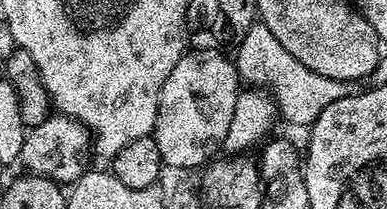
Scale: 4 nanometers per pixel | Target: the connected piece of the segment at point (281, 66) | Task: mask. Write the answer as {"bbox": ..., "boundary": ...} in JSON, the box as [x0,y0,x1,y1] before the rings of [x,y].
{"bbox":[234,21,362,127],"boundary":[[[259,21],[252,24],[251,29],[239,40],[237,47],[239,49],[236,55],[234,54],[234,62],[241,82],[254,89],[268,90],[279,116],[292,125],[310,127],[327,105],[332,105],[342,97],[357,95],[362,89],[359,80],[334,79],[314,73],[287,52],[278,37]]]}

